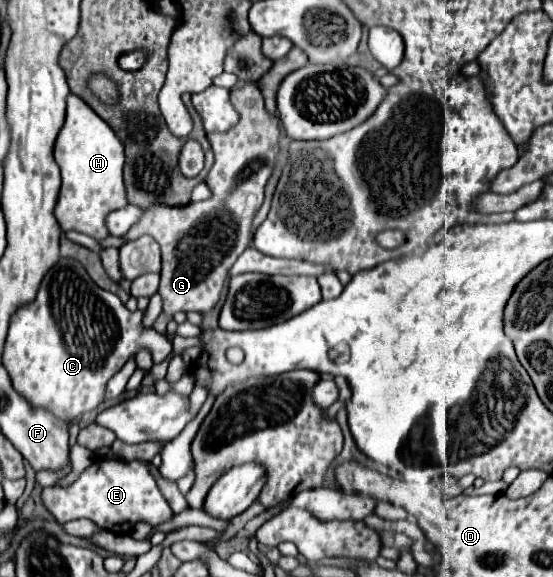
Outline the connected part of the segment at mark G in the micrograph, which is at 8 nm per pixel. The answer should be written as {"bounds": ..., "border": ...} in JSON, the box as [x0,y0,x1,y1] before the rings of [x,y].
{"bounds":[123,84,279,316],"border":[[[251,84],[233,88],[231,104],[239,114],[239,122],[227,132],[207,134],[215,154],[215,164],[205,178],[211,198],[179,208],[149,206],[123,236],[133,240],[149,234],[161,246],[159,294],[163,298],[163,312],[169,316],[179,310],[207,312],[219,302],[227,270],[251,242],[251,222],[263,204],[263,190],[275,168],[279,118],[265,110],[259,88]]]}

